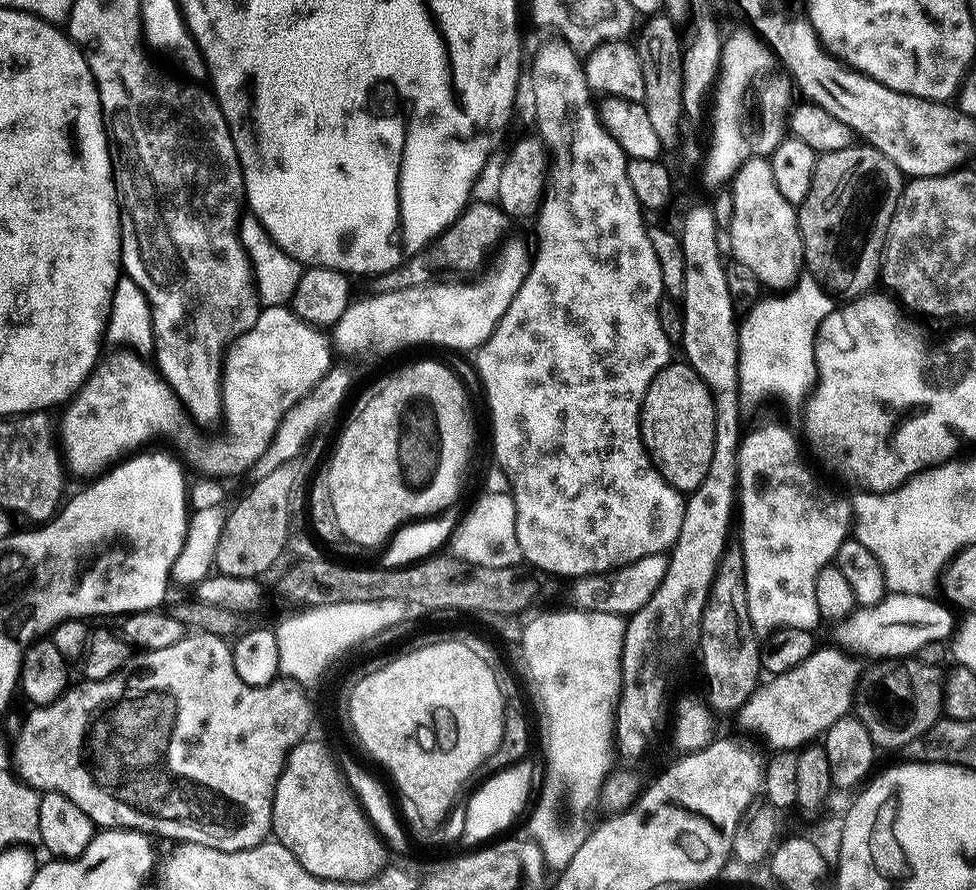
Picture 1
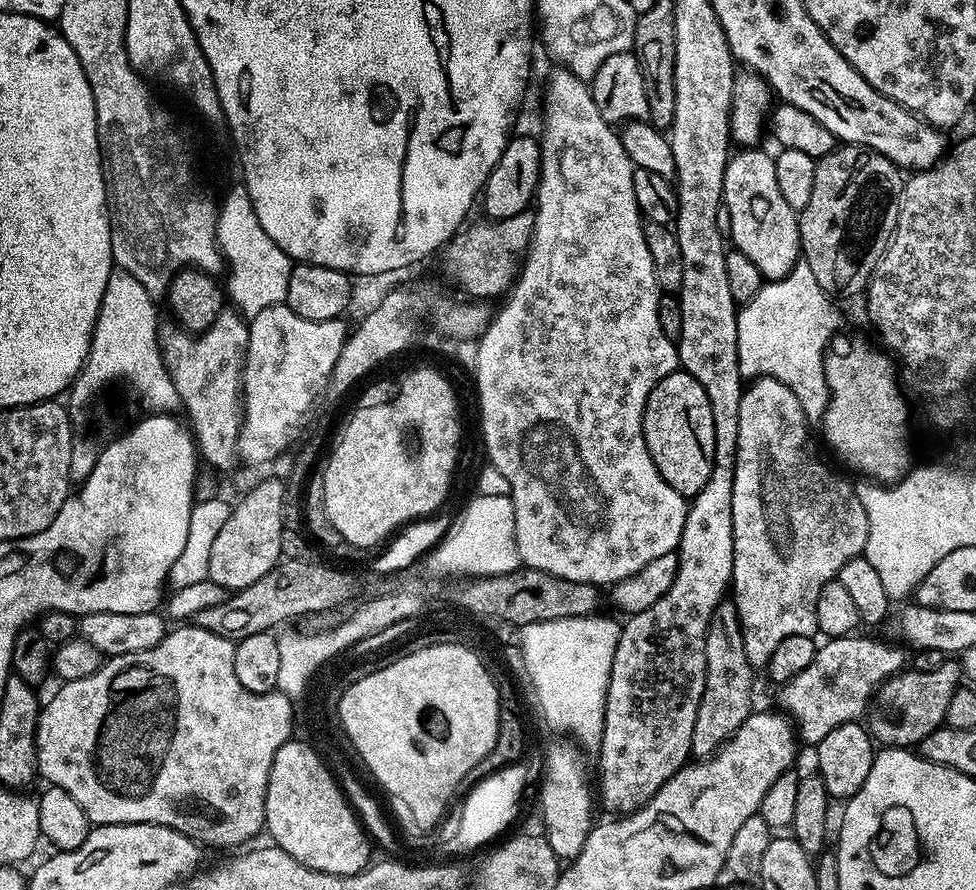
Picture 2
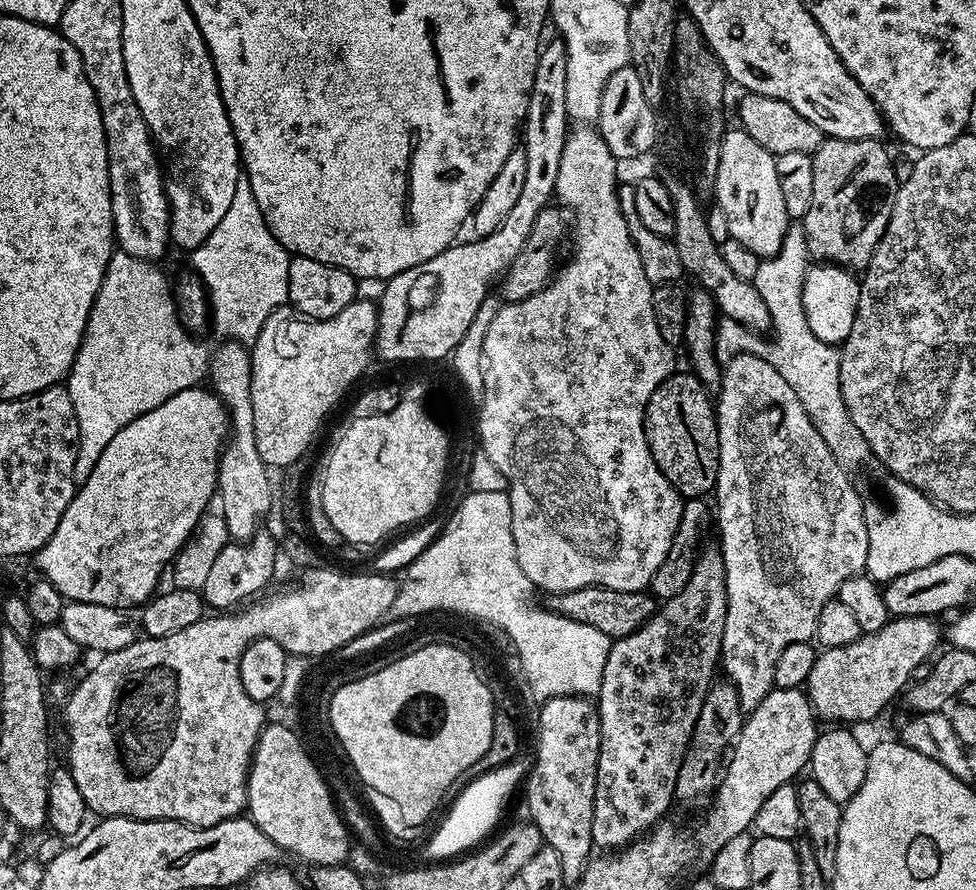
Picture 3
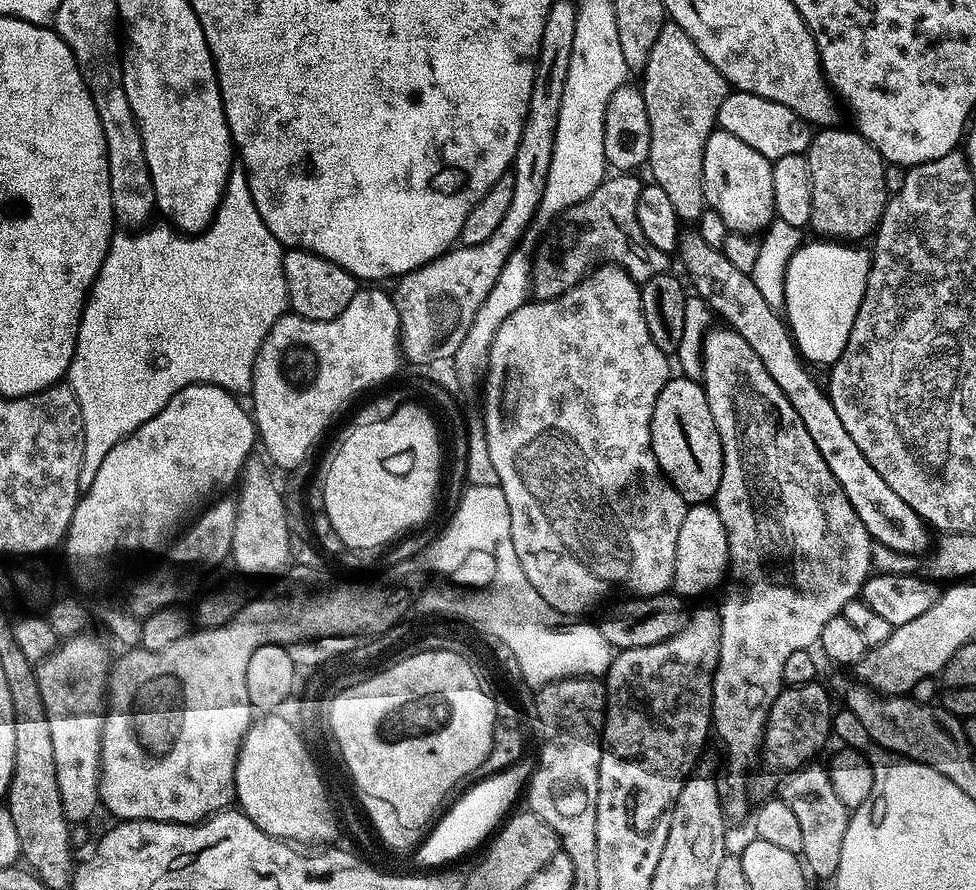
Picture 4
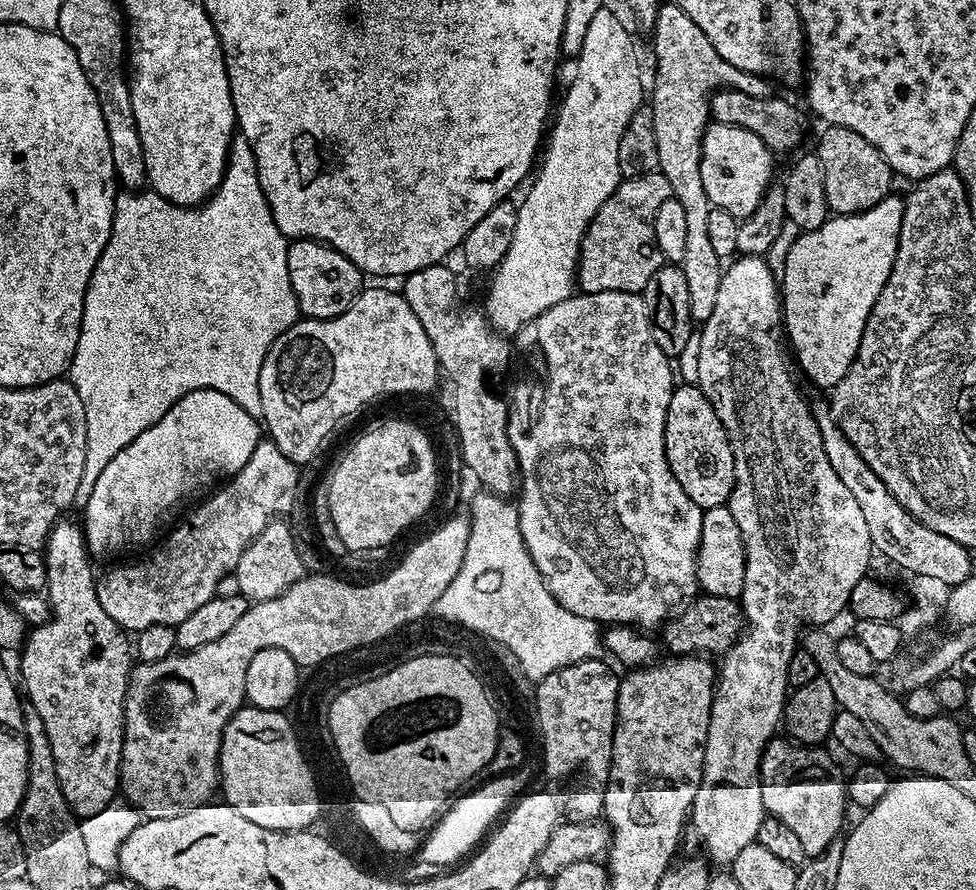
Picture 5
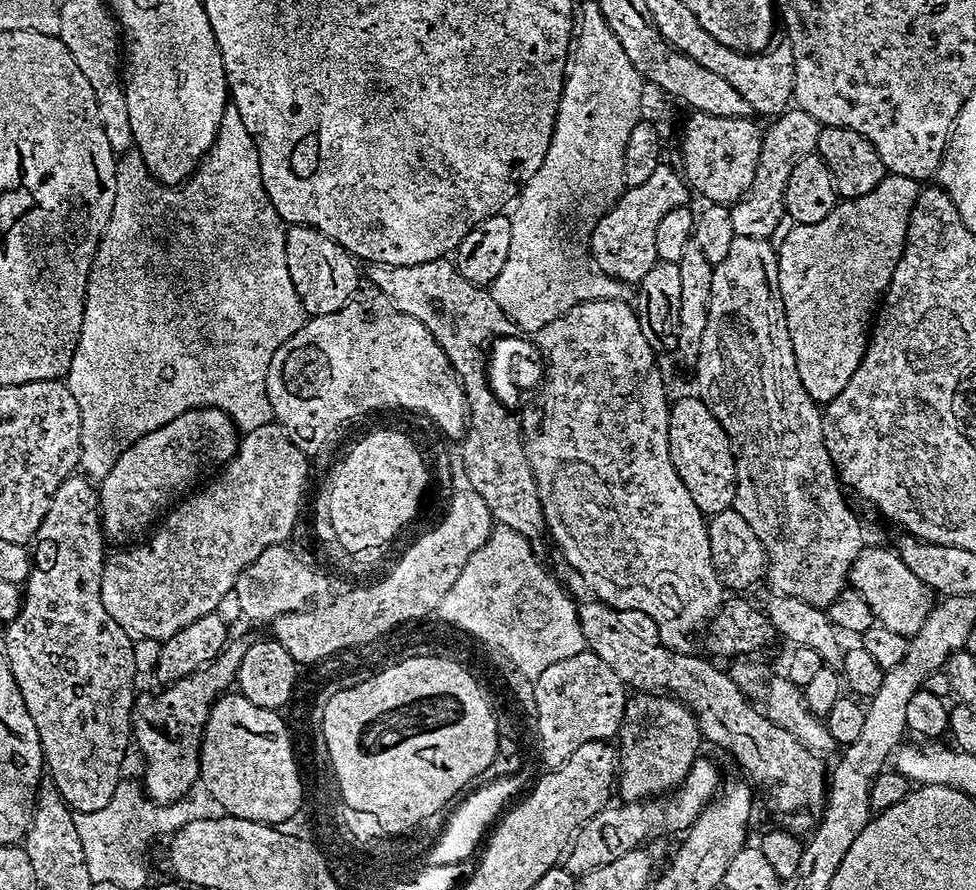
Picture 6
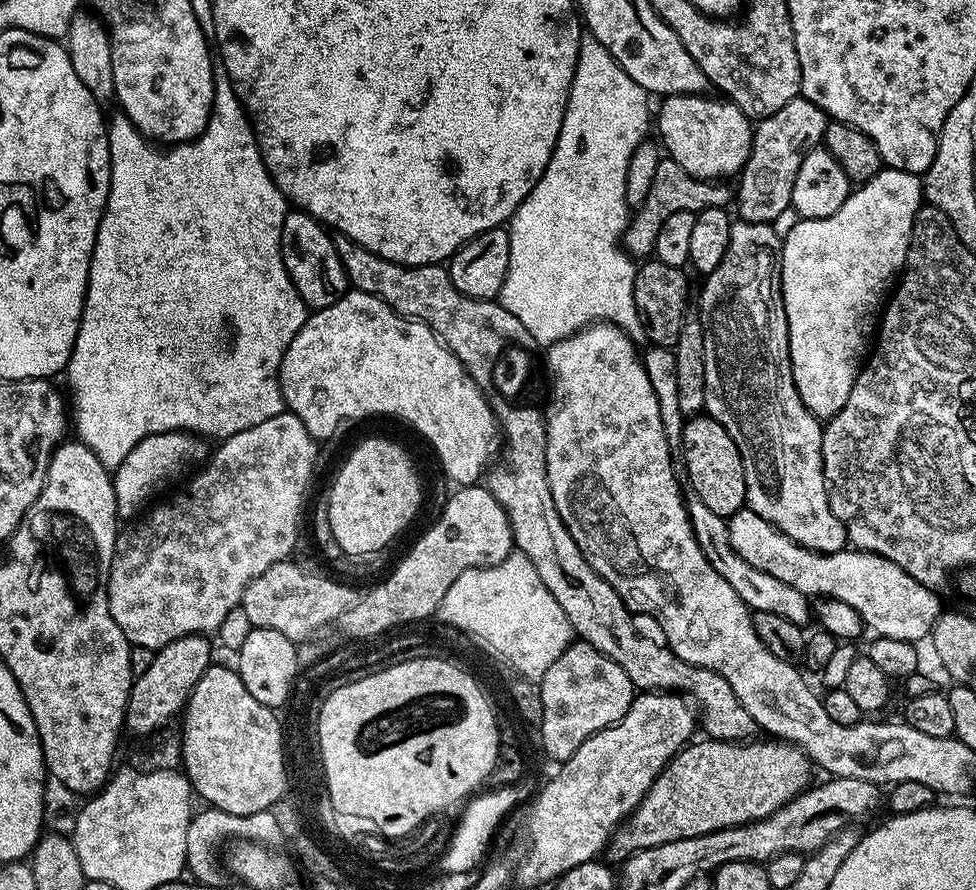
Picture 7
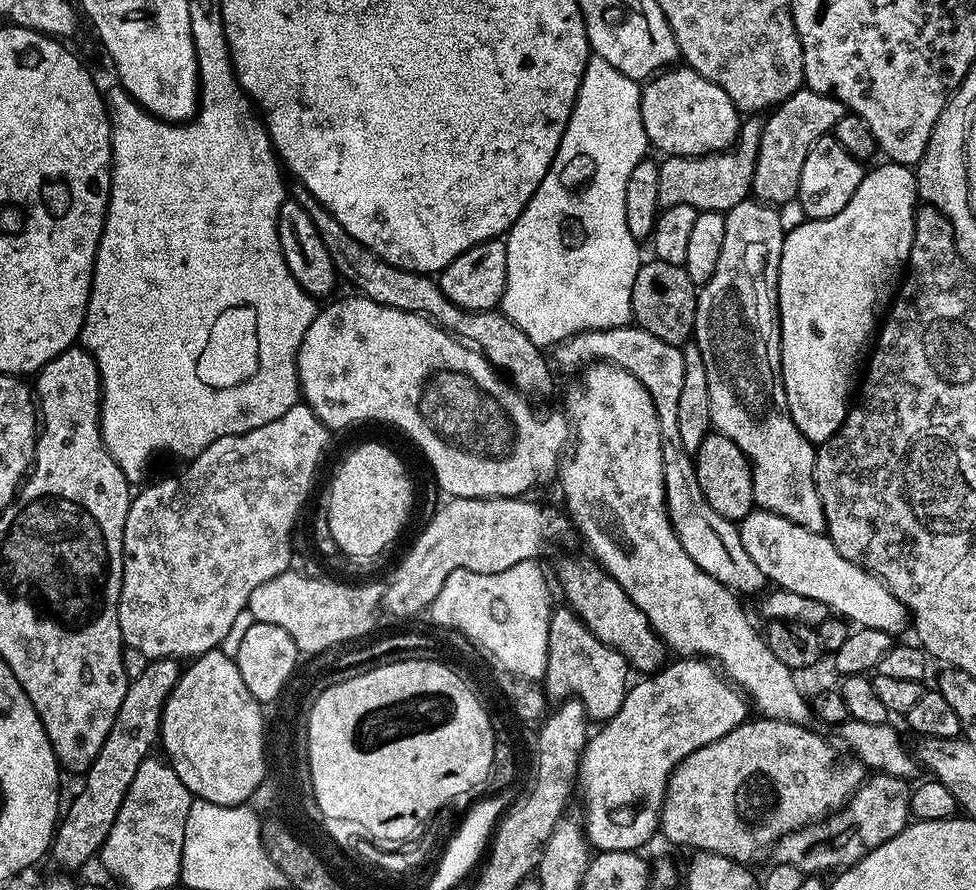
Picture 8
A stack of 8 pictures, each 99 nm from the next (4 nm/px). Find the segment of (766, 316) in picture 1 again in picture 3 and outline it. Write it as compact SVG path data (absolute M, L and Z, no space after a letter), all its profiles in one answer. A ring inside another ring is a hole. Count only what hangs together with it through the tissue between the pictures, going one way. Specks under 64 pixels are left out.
M800 222L789 223L788 232L777 256L761 259L758 274L750 283L762 294L762 302L766 304L771 320L770 334L772 340L763 340L763 335L746 330L743 324L725 319L722 324L728 332L728 344L732 348L741 348L741 353L759 356L766 361L798 394L798 402L802 402L802 410L810 418L814 430L822 434L822 442L836 455L836 461L849 474L860 472L864 468L864 456L868 452L868 444L862 438L862 430L854 426L850 414L846 410L846 402L840 389L840 348L822 342L810 330L804 313L804 275L810 267L808 243L804 237L804 225Z

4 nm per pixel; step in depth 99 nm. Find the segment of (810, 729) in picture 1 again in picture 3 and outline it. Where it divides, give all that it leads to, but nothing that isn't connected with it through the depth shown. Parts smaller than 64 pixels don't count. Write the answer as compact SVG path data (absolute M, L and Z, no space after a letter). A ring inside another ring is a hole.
M926 616L892 618L877 632L865 632L846 646L823 649L816 657L814 670L810 670L806 685L806 695L812 704L812 711L817 717L824 719L825 716L832 720L828 722L839 722L844 726L856 726L852 724L859 720L874 719L900 691L901 695L909 687L914 666L929 659L937 651L936 643L942 640L942 632L932 624L935 623Z

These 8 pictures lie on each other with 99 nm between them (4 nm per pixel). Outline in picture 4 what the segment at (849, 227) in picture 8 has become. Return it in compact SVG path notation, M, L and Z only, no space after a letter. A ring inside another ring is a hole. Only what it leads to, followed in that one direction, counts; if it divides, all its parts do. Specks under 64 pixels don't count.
M816 238L813 244L802 243L788 264L786 316L790 321L792 338L796 341L801 357L809 365L835 364L844 353L844 347L848 345L850 332L854 330L854 322L858 318L858 310L862 306L868 286L868 272L871 271L874 260L873 257L868 257L866 249L852 247L856 246L831 238Z

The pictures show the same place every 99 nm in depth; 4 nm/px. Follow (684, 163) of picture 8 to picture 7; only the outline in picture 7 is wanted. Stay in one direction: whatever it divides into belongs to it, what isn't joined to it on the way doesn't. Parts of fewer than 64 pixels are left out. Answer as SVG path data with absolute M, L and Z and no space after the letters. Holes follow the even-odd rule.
M671 158L660 159L658 170L654 174L654 182L650 185L650 194L646 194L646 198L631 213L628 227L624 230L622 237L624 251L632 258L651 257L656 250L658 230L662 230L662 222L666 222L670 214L698 213L707 208L728 208L734 200L733 189L727 188L728 186L727 183L715 180L699 180L686 174L686 170L682 170L682 166L678 166L678 162Z

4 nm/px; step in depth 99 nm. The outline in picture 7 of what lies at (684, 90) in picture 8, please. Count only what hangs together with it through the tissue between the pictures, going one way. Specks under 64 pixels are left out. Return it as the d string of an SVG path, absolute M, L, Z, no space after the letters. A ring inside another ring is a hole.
M712 94L665 96L659 103L660 117L657 120L655 117L654 124L660 127L664 135L663 151L678 162L686 174L699 180L717 182L727 181L727 176L739 177L740 171L746 166L746 158L750 158L754 124L749 116L742 114L742 110L738 110L731 100Z

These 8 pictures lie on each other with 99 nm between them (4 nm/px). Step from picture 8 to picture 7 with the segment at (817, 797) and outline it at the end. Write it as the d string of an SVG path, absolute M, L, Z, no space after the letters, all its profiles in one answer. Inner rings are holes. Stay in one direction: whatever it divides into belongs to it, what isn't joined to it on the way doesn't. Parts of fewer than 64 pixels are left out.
M698 740L681 748L669 760L642 802L612 833L606 849L609 865L622 865L629 856L643 848L697 838L714 830L751 824L754 820L766 818L789 804L813 783L812 761L798 745L789 744L787 740Z

